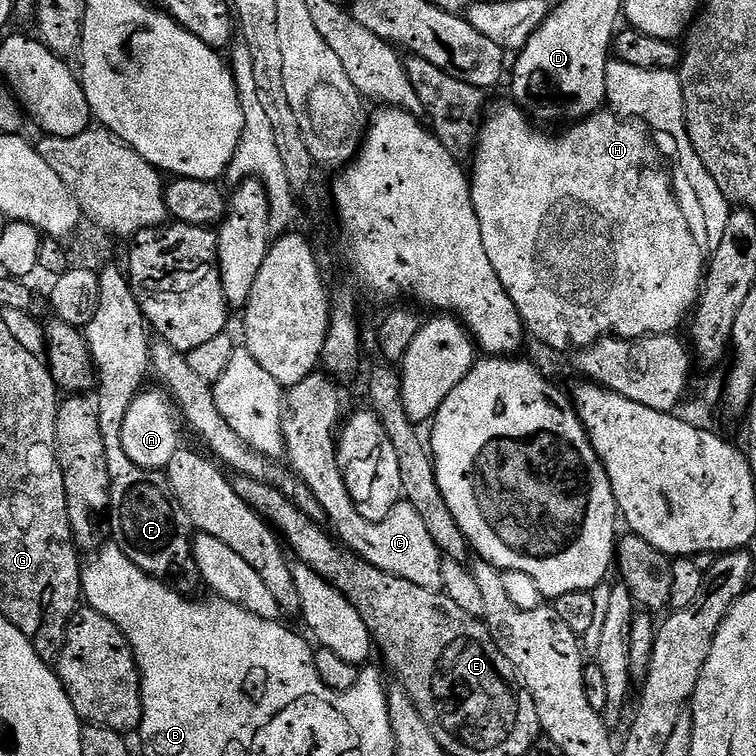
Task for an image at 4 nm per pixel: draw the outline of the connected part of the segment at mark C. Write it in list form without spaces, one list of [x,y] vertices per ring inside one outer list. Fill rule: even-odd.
[[[317,370],[311,376],[302,378],[302,382],[287,389],[282,405],[284,450],[291,471],[295,472],[302,482],[306,482],[306,486],[310,486],[314,498],[318,498],[318,506],[322,506],[324,520],[332,523],[331,531],[345,549],[353,553],[356,551],[355,555],[359,559],[386,574],[406,578],[406,582],[414,582],[414,586],[422,586],[422,590],[441,591],[444,586],[444,558],[434,538],[430,538],[430,533],[414,506],[406,502],[398,503],[382,522],[366,522],[366,518],[358,514],[336,461],[337,432],[341,423],[340,392],[336,387],[338,384],[333,377]]]

